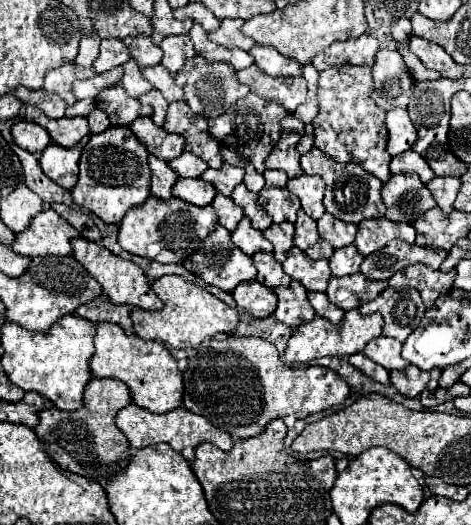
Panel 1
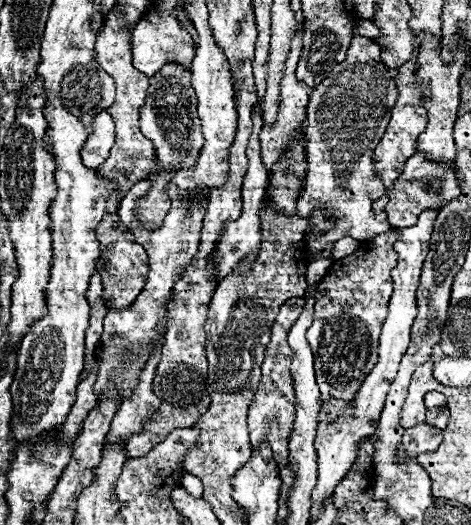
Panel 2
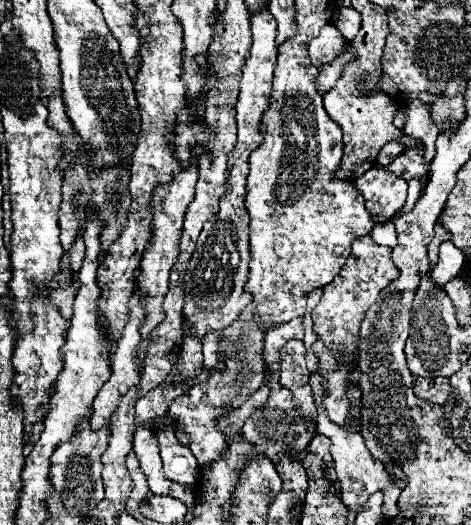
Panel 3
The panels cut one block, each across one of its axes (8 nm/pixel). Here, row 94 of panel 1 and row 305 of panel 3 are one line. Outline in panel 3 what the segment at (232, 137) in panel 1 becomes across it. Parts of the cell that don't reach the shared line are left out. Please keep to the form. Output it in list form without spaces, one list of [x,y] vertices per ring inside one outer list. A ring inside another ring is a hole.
[[[254,302],[242,310],[240,318],[234,320],[224,330],[214,330],[204,336],[204,366],[210,370],[210,378],[206,382],[200,382],[198,386],[192,386],[190,392],[176,398],[170,404],[170,418],[172,426],[190,438],[190,452],[196,456],[200,466],[206,466],[206,462],[214,462],[222,458],[222,450],[226,448],[228,438],[220,434],[216,428],[218,418],[222,418],[222,408],[234,408],[242,406],[258,386],[264,384],[264,332],[254,322]],[[224,358],[224,360],[222,360]],[[218,362],[224,362],[224,368],[218,370]]]

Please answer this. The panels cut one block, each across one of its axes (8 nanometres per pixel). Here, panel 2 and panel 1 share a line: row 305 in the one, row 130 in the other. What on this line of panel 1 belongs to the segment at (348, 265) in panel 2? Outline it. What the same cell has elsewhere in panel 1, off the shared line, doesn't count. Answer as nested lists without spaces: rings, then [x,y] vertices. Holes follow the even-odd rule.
[[[344,66],[328,68],[320,72],[318,80],[318,116],[312,120],[314,126],[314,146],[326,152],[338,162],[354,162],[366,168],[366,172],[378,176],[382,182],[390,180],[390,160],[386,152],[388,130],[384,124],[384,110],[372,100],[374,82],[370,66]]]

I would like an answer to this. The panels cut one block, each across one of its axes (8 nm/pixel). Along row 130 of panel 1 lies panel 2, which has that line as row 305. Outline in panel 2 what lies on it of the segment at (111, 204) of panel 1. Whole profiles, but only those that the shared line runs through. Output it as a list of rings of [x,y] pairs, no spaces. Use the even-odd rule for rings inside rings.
[[[106,214],[102,222],[96,226],[96,238],[100,242],[100,256],[96,260],[96,270],[102,276],[102,300],[106,310],[124,310],[134,304],[134,298],[142,294],[148,278],[148,254],[146,250],[134,242],[134,234],[130,234],[128,226],[124,226],[118,214]]]

